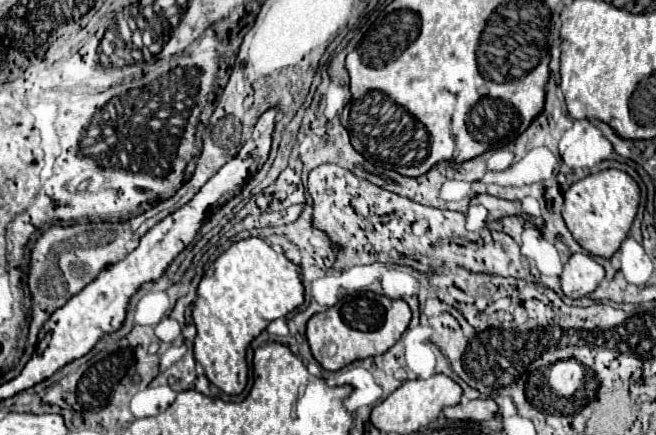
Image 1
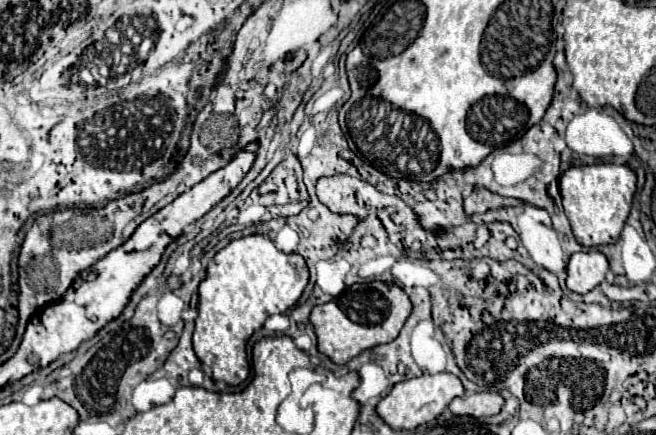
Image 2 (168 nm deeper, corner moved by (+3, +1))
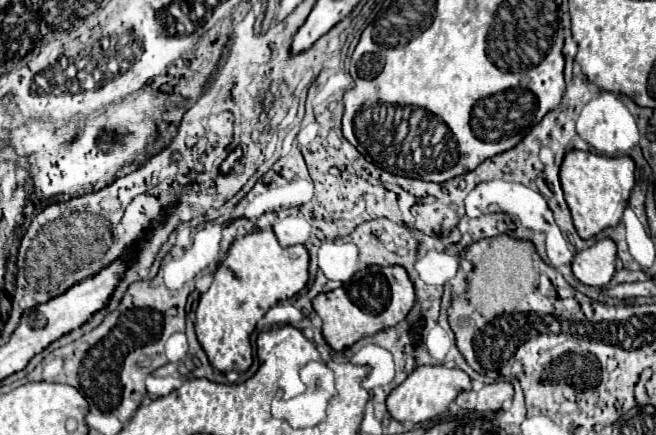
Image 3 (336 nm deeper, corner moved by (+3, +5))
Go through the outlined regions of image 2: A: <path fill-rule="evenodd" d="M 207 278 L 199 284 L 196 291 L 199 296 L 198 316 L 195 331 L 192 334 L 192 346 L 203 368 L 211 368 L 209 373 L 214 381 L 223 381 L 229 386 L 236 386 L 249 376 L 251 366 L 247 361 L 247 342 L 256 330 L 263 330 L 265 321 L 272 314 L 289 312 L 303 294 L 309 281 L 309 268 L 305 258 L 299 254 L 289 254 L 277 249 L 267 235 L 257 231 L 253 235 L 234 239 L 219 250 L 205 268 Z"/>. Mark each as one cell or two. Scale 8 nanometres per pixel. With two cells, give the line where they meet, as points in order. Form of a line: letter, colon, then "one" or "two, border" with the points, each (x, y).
A: one

